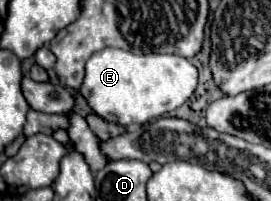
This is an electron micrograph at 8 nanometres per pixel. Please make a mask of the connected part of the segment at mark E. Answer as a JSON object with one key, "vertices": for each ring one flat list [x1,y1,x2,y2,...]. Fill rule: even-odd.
{"vertices":[[106,47,86,61,86,75,80,93,98,117,128,127,132,123,148,123,178,109,190,99,196,83,196,67,180,55,134,55,124,49]]}

